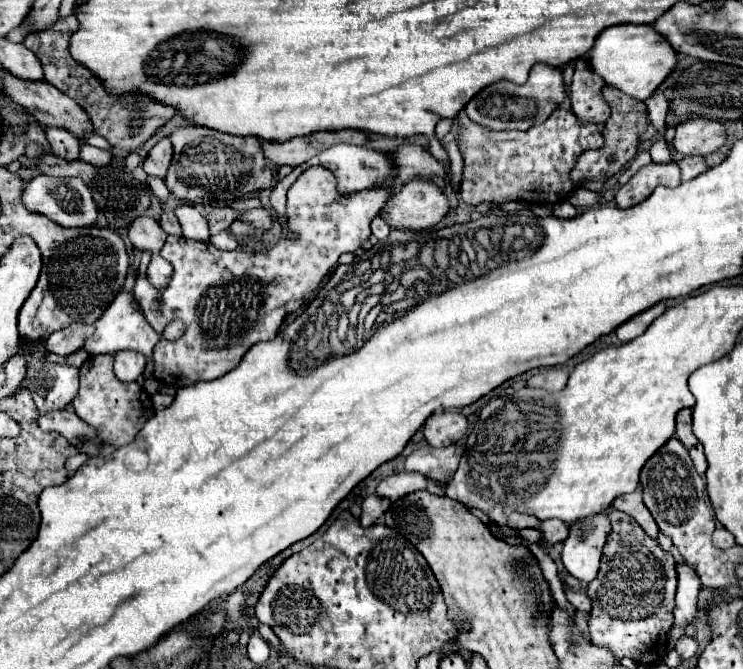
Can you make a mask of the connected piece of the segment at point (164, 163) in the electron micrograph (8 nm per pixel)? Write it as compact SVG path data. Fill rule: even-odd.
M168 137L166 139L160 139L148 153L146 161L144 161L144 171L148 175L154 175L154 177L160 177L164 179L166 177L166 171L170 167L170 161L172 161L172 145L168 143Z

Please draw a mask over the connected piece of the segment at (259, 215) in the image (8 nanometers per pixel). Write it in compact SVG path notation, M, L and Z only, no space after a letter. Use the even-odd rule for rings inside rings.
M264 207L244 211L242 217L240 217L240 221L252 223L254 227L258 227L258 229L262 229L262 231L270 231L270 229L272 229L272 215L270 215L270 211L266 211Z

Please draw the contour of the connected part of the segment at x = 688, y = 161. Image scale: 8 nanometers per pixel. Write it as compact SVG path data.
M684 157L678 165L680 165L680 169L682 169L682 181L690 181L690 179L694 179L696 175L702 175L704 171L710 169L710 167L706 165L704 157Z

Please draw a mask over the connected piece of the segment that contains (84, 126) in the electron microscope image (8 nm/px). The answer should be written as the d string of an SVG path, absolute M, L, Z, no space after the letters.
M4 71L4 93L14 103L26 107L26 111L32 113L40 121L40 125L44 125L44 127L62 127L62 129L70 131L72 135L76 135L78 139L86 139L86 135L90 135L94 131L86 111L72 97L64 95L62 91L58 91L54 85L50 85L46 81L28 83L28 81L20 81L14 75L8 75L8 71Z

